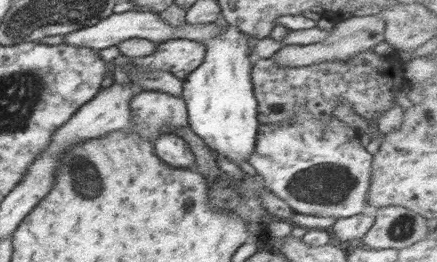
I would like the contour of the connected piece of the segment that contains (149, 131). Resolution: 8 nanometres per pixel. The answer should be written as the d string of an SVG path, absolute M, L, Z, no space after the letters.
M140 90L132 98L129 107L131 108L130 122L133 123L133 126L128 129L129 132L146 137L152 143L162 134L174 133L173 130L189 126L187 106L183 97L174 97L159 90Z

